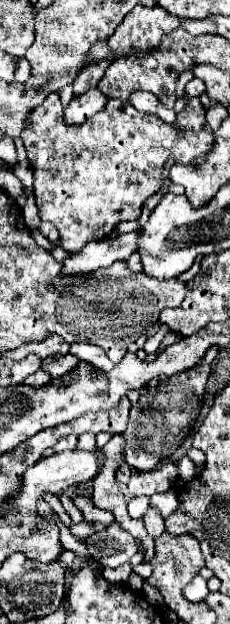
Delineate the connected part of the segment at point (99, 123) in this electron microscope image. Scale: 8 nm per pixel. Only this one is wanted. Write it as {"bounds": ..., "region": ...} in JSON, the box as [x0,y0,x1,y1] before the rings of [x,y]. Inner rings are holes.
{"bounds":[21,93,213,251],"region":[[[49,93],[45,103],[41,103],[41,107],[33,111],[33,115],[29,115],[21,139],[29,149],[29,161],[35,167],[33,187],[39,217],[41,221],[49,221],[57,227],[59,243],[65,251],[75,251],[77,247],[81,247],[81,243],[87,243],[89,239],[105,239],[107,235],[111,235],[117,223],[137,219],[145,199],[159,191],[163,183],[163,165],[169,155],[173,155],[181,163],[189,163],[195,155],[209,151],[209,147],[213,145],[213,129],[205,123],[205,113],[199,97],[191,99],[189,107],[177,113],[177,121],[185,129],[183,137],[177,137],[175,127],[167,125],[159,117],[141,113],[127,101],[109,99],[107,105],[93,119],[87,119],[81,125],[67,125],[63,121],[63,103],[59,93]],[[39,163],[51,163],[51,169],[47,165],[47,169],[43,171]]]}

